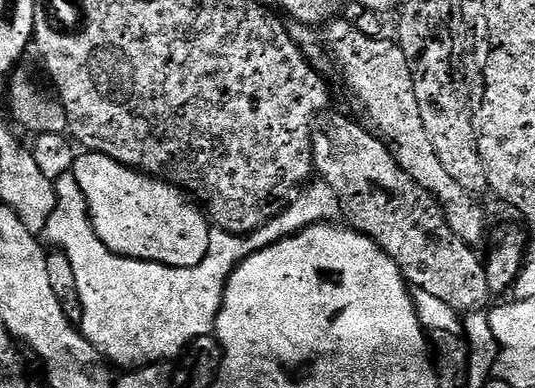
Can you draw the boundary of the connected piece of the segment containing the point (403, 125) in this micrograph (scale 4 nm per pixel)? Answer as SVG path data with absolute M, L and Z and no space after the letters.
M338 17L325 24L323 43L341 70L342 81L349 86L362 113L369 118L368 126L385 140L407 177L411 177L415 185L427 189L427 193L431 193L440 203L447 225L451 225L451 233L467 244L477 245L487 235L482 200L463 189L463 185L459 185L459 181L455 181L447 174L447 169L443 169L443 161L439 161L439 153L435 153L435 145L431 145L427 129L423 129L419 101L415 101L415 81L411 81L411 65L407 65L407 57L403 57L400 42L392 38L389 40L389 37L365 37L352 22L344 23L343 19Z

